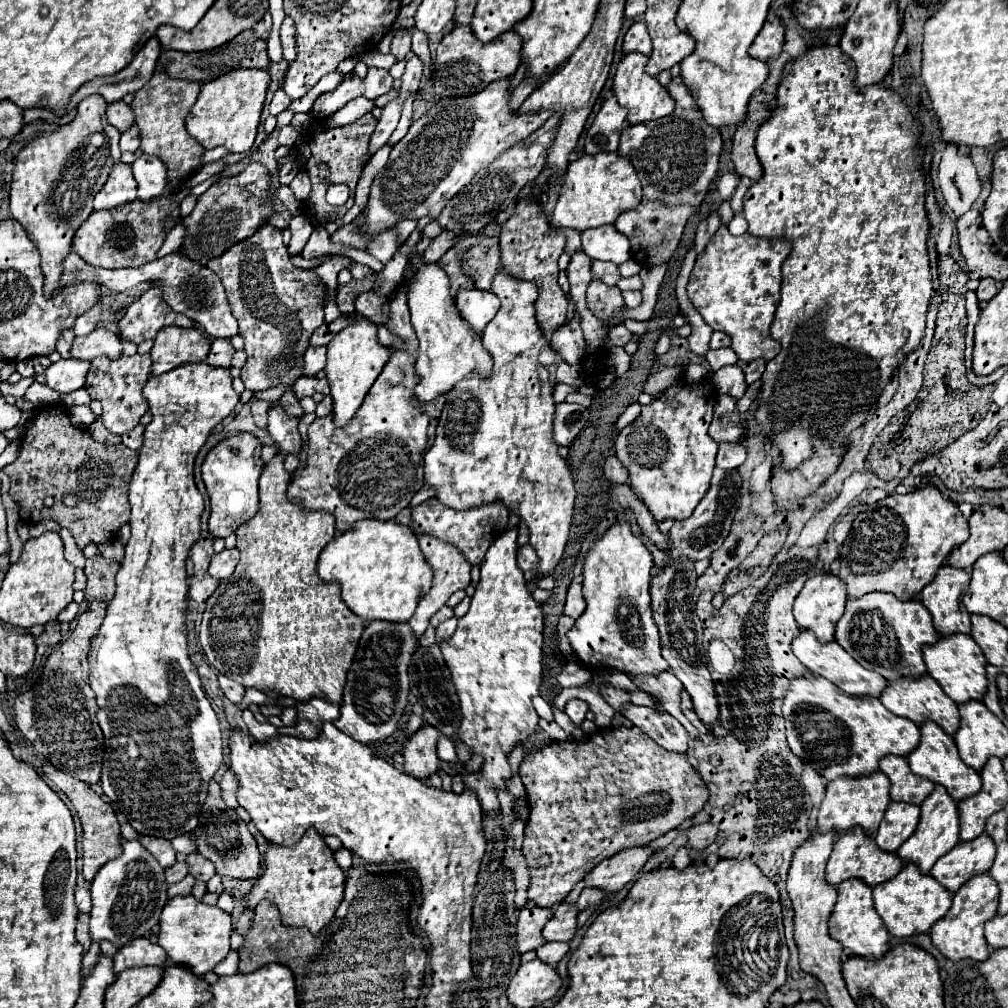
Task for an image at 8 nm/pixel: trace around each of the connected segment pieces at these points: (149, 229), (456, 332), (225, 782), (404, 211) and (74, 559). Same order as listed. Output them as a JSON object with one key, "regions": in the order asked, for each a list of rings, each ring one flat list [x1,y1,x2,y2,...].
{"regions":[[[158,197,154,201,132,201,118,209,94,211,76,231,72,239,72,251,78,253,86,263,104,269,140,267,156,259,168,231,180,221,180,205,172,199]],[[414,251,408,255,408,259,414,261,416,273,412,279,404,279,404,283,408,283,410,287,408,307,412,313,412,327,420,343,416,357,416,373,420,375,420,381,414,393,418,401,428,403,438,399,440,395,450,393,458,381,472,373,488,377,488,373,492,373,492,357,482,347,480,335,474,335,458,315,458,309,450,295,450,279,444,269,440,269,436,263,424,265,420,261,420,255,416,255]],[[226,767,226,771,224,771,224,777,222,777,222,781,220,781,220,787,222,787,222,791,224,791,224,801,234,809,234,807,238,805,238,801,236,801,238,775,236,775,230,767]],[[502,79,472,97,448,97,438,101,422,119,414,121,406,137,392,147,386,167,374,179,366,209,352,223,338,227,330,241,368,251,368,243,376,235,402,219,436,219,446,203,466,187,480,169,488,167,510,149,510,145,524,141,552,115,552,111,534,115,510,113,508,95,508,79]],[[64,529,60,531,60,537,62,537,62,541,64,541,64,557,66,557,76,569,82,569,84,563,86,563,86,559,84,559,84,555,82,555,82,551,78,549,74,537,72,537,68,531,64,531]]]}

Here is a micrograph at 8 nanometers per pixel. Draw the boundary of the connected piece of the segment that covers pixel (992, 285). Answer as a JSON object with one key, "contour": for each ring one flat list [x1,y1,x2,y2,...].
{"contour":[[982,279,980,281,980,287,976,289,976,295,978,295,978,299,980,301,986,301,986,299,992,299,994,295,996,295,996,281,992,281,992,279]]}

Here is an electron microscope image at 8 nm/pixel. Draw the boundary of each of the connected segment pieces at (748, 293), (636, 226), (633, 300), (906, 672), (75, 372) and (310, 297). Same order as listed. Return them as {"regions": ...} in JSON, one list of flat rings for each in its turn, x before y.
{"regions":[[[720,225,712,241,706,245,704,253,698,255,690,281,688,281,688,297,704,317,704,321,714,329,714,331,724,331,732,337,732,349,742,361,752,361,756,357,772,359,780,351,780,343,770,337,770,323,774,319,778,301,780,301,780,265,790,253,790,243,786,239,758,239,748,233,734,237,728,231,728,225]],[[698,107,678,111,660,121,630,125,620,137,618,153,632,159,644,195,636,209,624,211,616,219,614,227,630,239,634,261,644,267,662,265,672,257,688,219,704,201,718,171,718,157,722,151,720,133,712,125,706,125]],[[622,291,624,297,624,307,626,309,634,309,642,303,642,293,640,291]],[[872,591,860,599,848,599,846,611,836,625,834,639,860,665,894,681,898,677,918,677,926,673,922,647,926,643,936,643,938,633,922,601,900,601,892,593]],[[60,359,44,371,46,385,58,393,72,393,84,385,88,369,90,369,88,361]],[[262,225,260,229,256,229,256,233,252,237,238,241,228,251,224,251,224,255,208,261,206,267,212,269,222,279,232,313,240,323,240,335,246,341,244,351,248,353,248,359,246,359,246,365,242,367,242,377,240,377,244,381,246,389,266,391,276,385,286,385,286,391,280,397,280,405,282,405,282,409,286,409,288,415,302,417,304,411,298,407,298,399,292,391,292,385,298,377,302,377,302,355,308,349,310,335,314,333,314,329,318,329,324,323,324,307,322,307,324,283,320,281,320,277,316,273,312,273,312,271,308,273,290,263,288,247,282,243,282,231,272,225]]]}

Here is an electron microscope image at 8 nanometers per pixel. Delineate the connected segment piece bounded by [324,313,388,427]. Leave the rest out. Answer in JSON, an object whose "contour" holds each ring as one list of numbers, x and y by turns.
{"contour":[[354,313,354,317,356,317,356,323,344,327,328,343,328,363,324,367,326,379,330,381,330,395,334,401,332,417,338,427,344,427,354,417,368,389,380,375,384,363,388,361,388,349,376,341,376,325,358,313]]}

